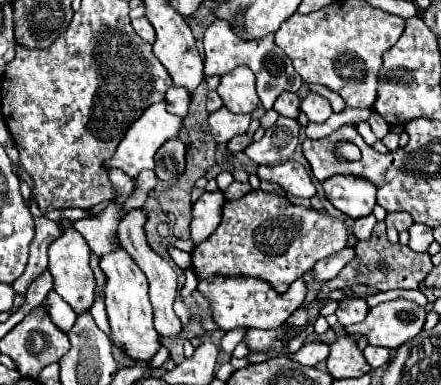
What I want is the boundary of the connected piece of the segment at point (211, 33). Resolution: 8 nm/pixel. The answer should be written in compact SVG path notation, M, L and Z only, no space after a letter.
M216 19L204 33L204 75L206 77L212 77L212 75L226 75L228 71L232 71L234 67L238 65L248 65L256 79L258 79L258 97L262 101L262 105L266 109L272 109L276 97L282 93L282 91L298 91L300 85L302 85L302 77L294 71L292 67L292 61L288 61L288 55L284 55L276 43L274 43L274 33L266 35L264 39L260 41L246 41L242 37L238 37L236 33L232 33L232 25L228 21L222 21L222 19Z

